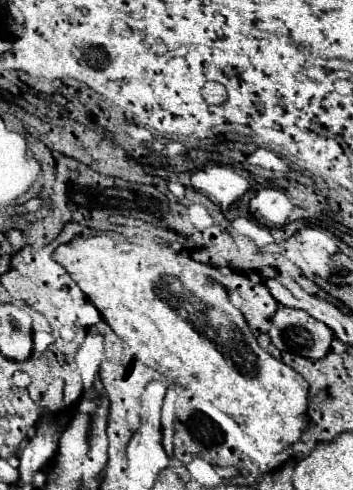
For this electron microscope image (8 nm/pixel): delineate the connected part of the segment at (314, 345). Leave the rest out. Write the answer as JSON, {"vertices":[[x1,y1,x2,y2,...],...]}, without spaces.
{"vertices":[[278,307,272,315,270,339,280,351,308,359,324,359,332,349,332,329,304,309]]}

